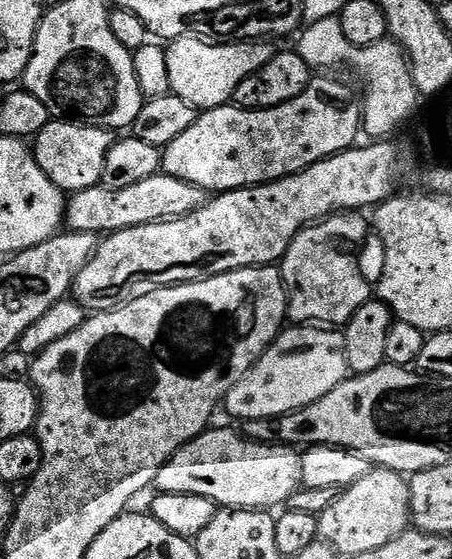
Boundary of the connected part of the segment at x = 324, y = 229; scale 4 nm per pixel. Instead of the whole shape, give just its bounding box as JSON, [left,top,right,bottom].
[279,213,371,325]

